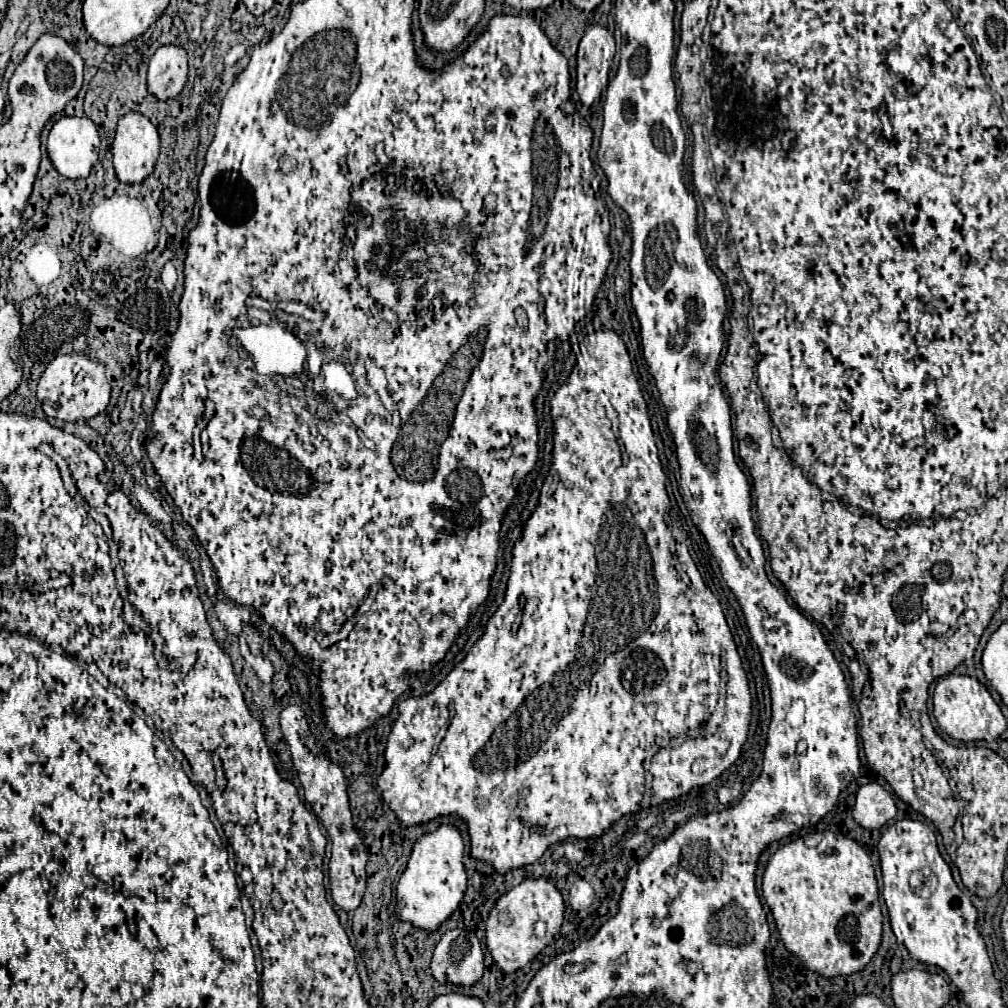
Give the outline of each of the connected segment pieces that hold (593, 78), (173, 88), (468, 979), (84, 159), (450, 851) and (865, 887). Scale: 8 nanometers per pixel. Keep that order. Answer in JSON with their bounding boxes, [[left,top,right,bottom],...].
[[577,25,615,107],[147,45,187,99],[431,931,483,987],[47,117,99,179],[395,825,467,933],[763,831,883,977]]

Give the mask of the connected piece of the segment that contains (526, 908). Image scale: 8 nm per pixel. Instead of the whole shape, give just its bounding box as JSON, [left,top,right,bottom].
[485,877,565,973]

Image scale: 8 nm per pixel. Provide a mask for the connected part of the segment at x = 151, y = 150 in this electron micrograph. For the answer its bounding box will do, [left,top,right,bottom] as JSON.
[113,113,159,183]

